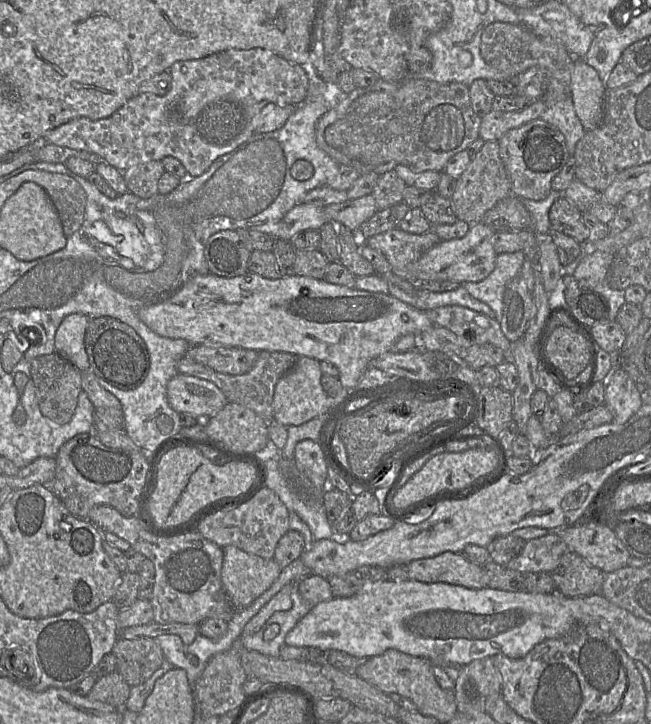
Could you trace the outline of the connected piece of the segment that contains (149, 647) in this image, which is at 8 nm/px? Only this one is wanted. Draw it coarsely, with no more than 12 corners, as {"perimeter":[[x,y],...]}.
{"perimeter":[[119,637],[112,654],[130,687],[164,660],[150,637]]}

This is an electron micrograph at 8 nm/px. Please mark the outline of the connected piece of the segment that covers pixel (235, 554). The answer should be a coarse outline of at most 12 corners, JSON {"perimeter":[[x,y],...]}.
{"perimeter":[[234,545],[222,548],[222,586],[243,609],[282,568]]}

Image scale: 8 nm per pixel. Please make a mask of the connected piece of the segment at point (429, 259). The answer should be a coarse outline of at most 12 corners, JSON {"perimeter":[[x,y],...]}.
{"perimeter":[[479,222],[411,265],[411,281],[484,280],[495,234]]}

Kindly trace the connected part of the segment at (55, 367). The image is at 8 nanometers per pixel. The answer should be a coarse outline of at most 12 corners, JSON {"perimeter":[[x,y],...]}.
{"perimeter":[[57,352],[33,359],[41,414],[70,422],[81,372]]}

